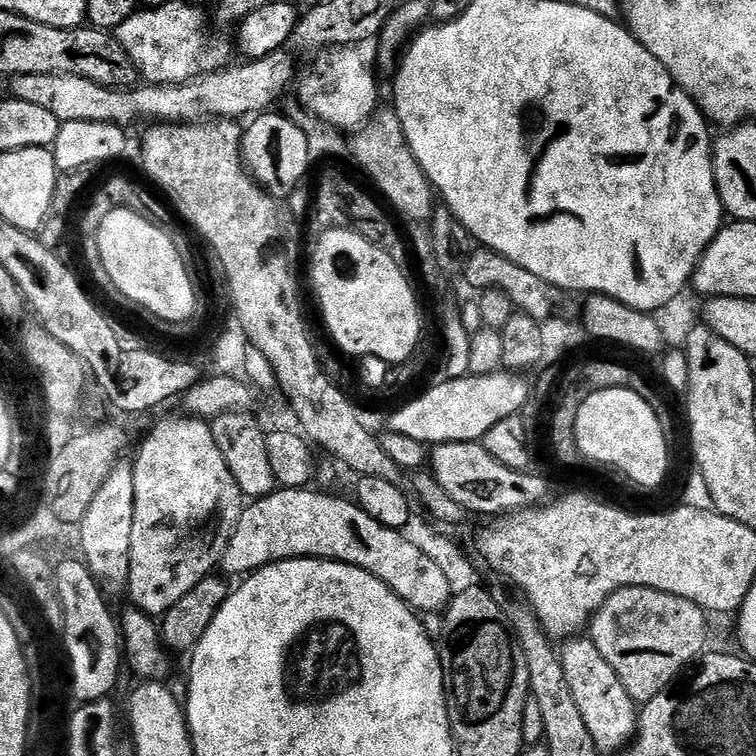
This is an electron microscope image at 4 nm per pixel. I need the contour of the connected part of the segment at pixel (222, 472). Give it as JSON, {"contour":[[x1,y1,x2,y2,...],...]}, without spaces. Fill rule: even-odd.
{"contour":[[186,414,160,421,143,442,134,472,134,530,130,533,130,578,126,593,133,605,153,618,163,618,181,598,186,598,202,578,217,571,228,540,246,507,234,474,215,445,211,425]]}

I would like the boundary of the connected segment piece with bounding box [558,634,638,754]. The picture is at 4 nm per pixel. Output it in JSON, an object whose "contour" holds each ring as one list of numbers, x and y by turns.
{"contour":[[584,634,563,641,558,653,575,705,581,711,598,752,606,754,616,752,619,748,627,749,636,735,638,704,630,698,626,686,622,686,614,666,610,666,610,662,606,662,606,658,598,654,598,646,594,646,592,639]]}

